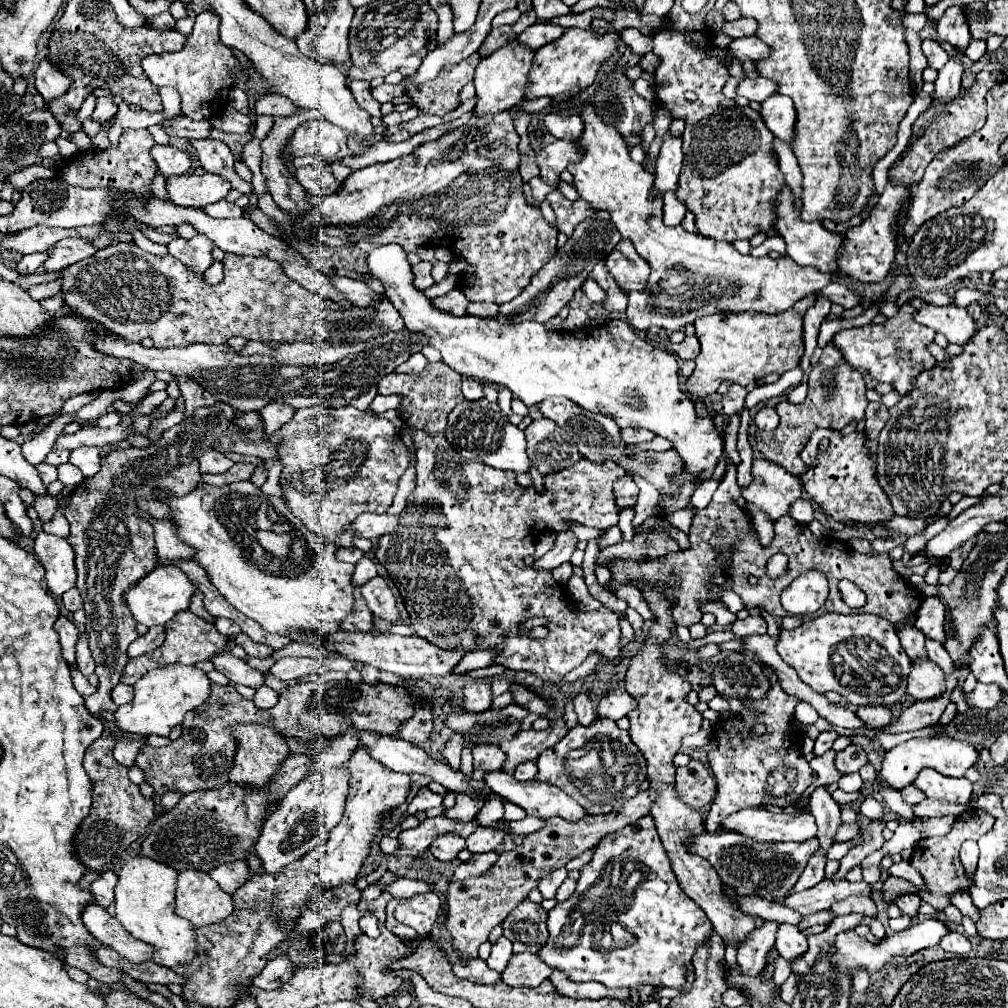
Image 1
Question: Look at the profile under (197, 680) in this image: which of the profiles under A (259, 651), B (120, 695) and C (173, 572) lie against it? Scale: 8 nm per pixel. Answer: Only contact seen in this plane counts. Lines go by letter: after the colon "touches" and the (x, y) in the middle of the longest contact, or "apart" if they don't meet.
A: apart
B: touches (129, 701)
C: apart

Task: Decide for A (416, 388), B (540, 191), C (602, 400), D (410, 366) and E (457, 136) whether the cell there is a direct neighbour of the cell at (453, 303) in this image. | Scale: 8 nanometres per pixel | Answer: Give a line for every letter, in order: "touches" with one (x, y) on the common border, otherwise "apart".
A: apart
B: apart
C: touches (445, 310)
D: apart
E: touches (463, 294)

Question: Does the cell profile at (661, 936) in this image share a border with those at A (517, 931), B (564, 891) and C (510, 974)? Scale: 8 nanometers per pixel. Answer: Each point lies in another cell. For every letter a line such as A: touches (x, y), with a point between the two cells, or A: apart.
A: touches (548, 933)
B: touches (572, 894)
C: touches (544, 962)

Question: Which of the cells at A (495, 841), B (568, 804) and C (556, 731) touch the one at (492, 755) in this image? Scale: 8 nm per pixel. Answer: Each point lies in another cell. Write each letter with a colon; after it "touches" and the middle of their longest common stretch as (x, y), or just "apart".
A: apart
B: touches (490, 772)
C: touches (505, 754)

